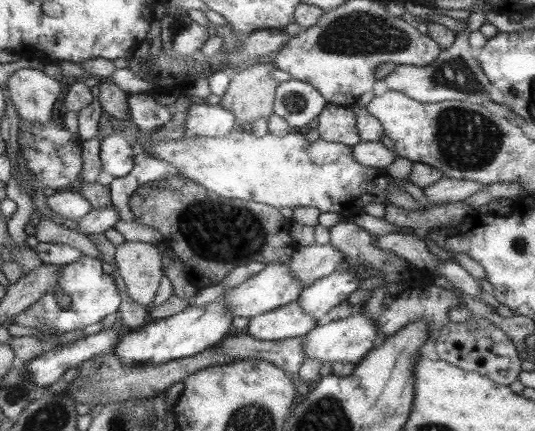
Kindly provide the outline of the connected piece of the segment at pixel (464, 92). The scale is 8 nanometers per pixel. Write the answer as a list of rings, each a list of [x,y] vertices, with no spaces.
[[[468,23],[466,28],[460,33],[455,33],[454,41],[448,49],[440,52],[440,55],[431,64],[425,66],[397,65],[394,71],[383,78],[388,91],[398,91],[406,94],[417,102],[434,103],[438,101],[464,101],[476,105],[486,105],[492,103],[488,89],[491,83],[484,76],[477,60],[470,55],[470,45],[468,35],[472,29],[472,23]]]

